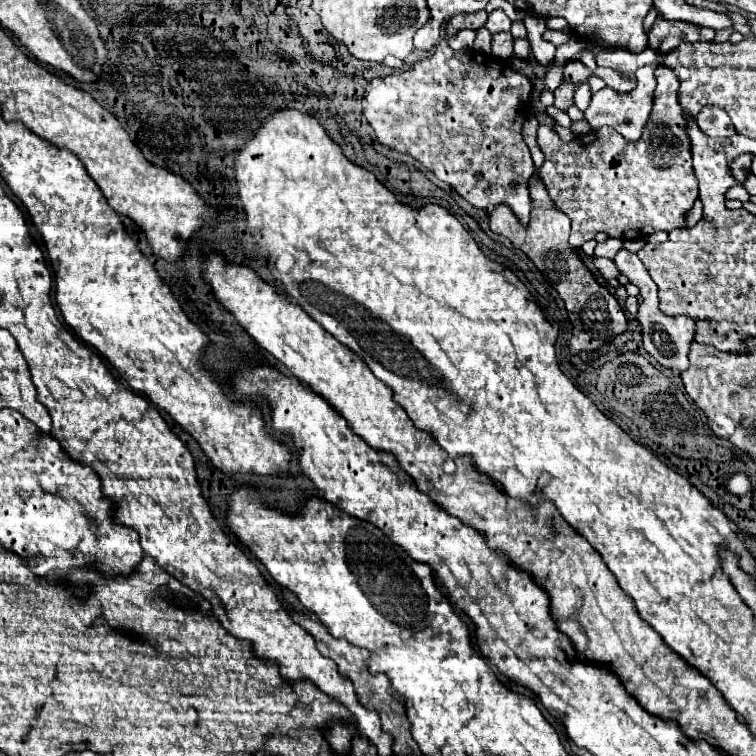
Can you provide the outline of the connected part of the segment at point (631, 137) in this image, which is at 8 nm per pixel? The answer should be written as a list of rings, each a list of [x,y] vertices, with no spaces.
[[[649,64],[649,66],[643,66],[637,70],[637,86],[633,92],[619,94],[605,86],[597,94],[593,94],[591,104],[585,110],[585,120],[591,124],[593,130],[609,126],[609,128],[617,130],[625,140],[637,142],[641,138],[641,132],[643,132],[643,128],[649,120],[649,114],[651,114],[651,96],[653,96],[653,68]]]

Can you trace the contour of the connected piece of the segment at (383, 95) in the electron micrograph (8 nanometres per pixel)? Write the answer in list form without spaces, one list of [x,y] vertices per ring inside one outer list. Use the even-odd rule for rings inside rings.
[[[441,40],[429,58],[417,62],[409,70],[373,78],[365,90],[363,114],[373,126],[379,142],[399,152],[409,152],[439,180],[451,184],[471,206],[491,212],[497,204],[505,202],[523,226],[527,226],[531,212],[527,182],[535,166],[523,142],[521,128],[531,110],[531,92],[531,80],[523,74],[515,74],[511,64],[473,50],[455,52]]]

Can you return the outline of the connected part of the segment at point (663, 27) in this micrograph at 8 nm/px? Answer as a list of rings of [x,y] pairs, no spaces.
[[[663,16],[655,18],[655,24],[649,30],[649,46],[661,52],[671,52],[683,42],[691,42],[691,44],[711,42],[713,38],[715,38],[713,28],[701,28],[679,20],[667,20]]]

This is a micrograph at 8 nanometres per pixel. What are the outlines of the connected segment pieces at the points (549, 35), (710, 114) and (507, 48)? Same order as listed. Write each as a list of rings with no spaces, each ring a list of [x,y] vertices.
[[[546,29],[545,34],[543,34],[543,38],[551,42],[556,47],[559,47],[570,39],[570,33],[568,31],[563,32],[561,30]]]
[[[711,104],[705,106],[697,114],[697,124],[699,124],[701,132],[705,132],[707,136],[713,136],[713,138],[727,138],[727,136],[735,134],[735,126],[731,124],[731,118],[719,106],[711,106]]]
[[[497,32],[493,36],[493,44],[491,44],[491,50],[493,50],[493,56],[495,58],[511,58],[513,56],[513,36],[511,32]]]

